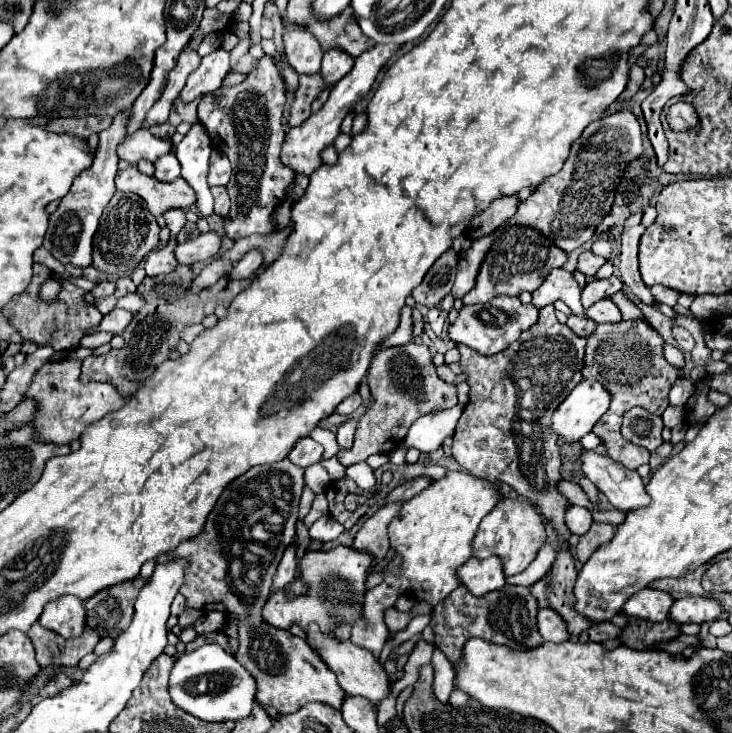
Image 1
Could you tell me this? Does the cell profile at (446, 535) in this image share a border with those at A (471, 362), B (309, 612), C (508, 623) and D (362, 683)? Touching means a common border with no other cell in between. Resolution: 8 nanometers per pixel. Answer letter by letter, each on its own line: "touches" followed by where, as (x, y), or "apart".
A: touches (479, 475)
B: touches (363, 606)
C: touches (447, 594)
D: touches (364, 648)

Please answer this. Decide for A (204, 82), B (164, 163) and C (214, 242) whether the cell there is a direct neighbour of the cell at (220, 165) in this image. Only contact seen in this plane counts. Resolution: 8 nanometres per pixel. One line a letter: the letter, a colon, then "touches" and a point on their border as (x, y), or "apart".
A: apart
B: apart
C: apart

